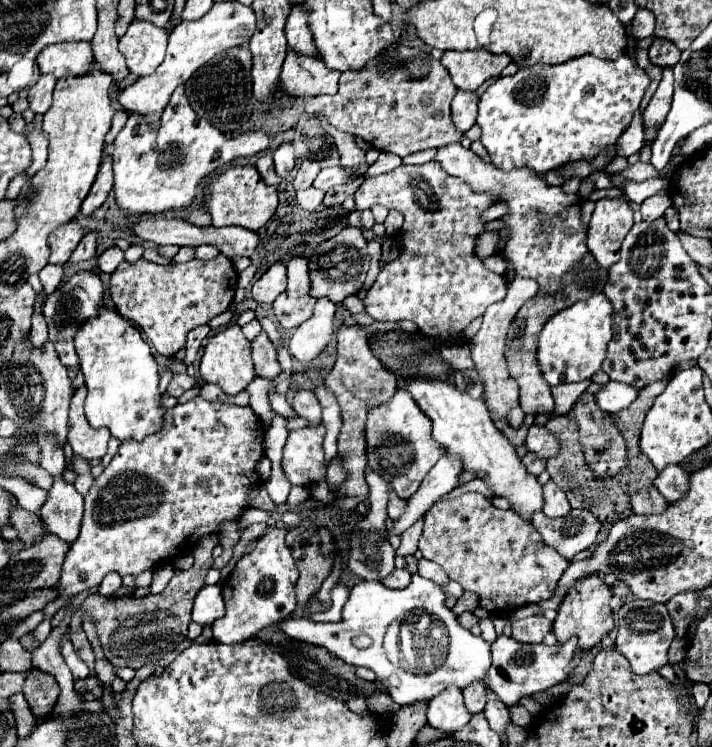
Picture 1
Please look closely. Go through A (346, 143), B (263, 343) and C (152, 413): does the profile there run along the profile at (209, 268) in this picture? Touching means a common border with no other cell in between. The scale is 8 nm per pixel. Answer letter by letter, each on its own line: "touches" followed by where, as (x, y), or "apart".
A: apart
B: apart
C: touches (139, 328)

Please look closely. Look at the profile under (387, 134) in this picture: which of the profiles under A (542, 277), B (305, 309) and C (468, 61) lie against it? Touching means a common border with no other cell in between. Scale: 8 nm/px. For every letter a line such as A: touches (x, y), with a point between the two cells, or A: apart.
A: touches (448, 144)
B: apart
C: touches (449, 75)

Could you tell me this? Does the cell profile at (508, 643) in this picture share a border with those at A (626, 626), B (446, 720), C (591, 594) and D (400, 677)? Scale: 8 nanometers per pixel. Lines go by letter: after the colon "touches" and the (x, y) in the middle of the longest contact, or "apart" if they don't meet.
A: apart
B: apart
C: touches (568, 640)
D: touches (490, 663)

